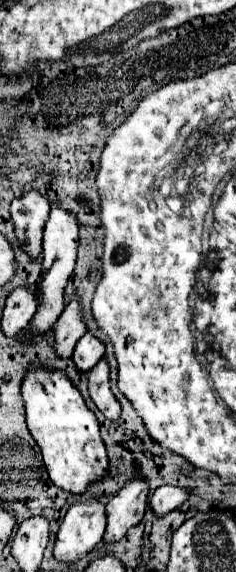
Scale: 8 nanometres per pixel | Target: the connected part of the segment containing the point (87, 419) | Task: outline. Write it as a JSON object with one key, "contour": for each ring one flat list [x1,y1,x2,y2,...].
{"contour":[[29,371,21,391,27,409,27,425,41,449,49,479,71,495,83,495,89,483,97,483,107,475,109,467,95,413,87,409,77,387,61,371]]}

